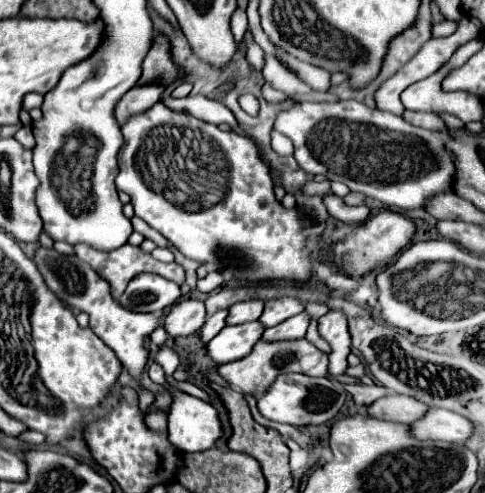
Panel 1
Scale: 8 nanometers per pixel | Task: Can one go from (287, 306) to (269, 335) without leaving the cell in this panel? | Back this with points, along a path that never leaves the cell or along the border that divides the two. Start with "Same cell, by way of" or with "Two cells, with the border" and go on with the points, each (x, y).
Two cells, with the border (265, 328), (275, 327), (278, 323), (283, 323), (286, 319), (291, 319), (305, 310)

